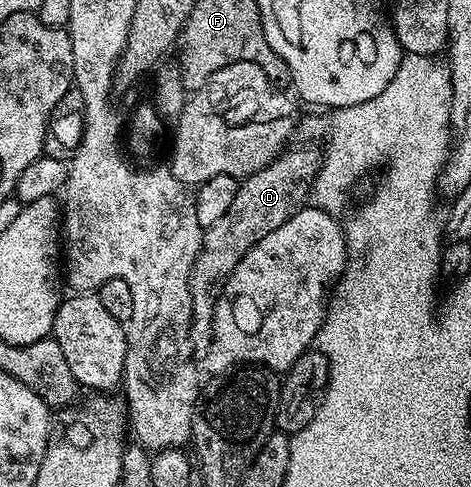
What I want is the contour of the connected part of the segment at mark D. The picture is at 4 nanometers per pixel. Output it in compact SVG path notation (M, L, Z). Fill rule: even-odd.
M293 147L283 150L282 154L272 160L264 169L247 175L245 179L241 180L236 189L236 198L232 200L232 206L228 209L228 213L224 213L224 217L220 217L220 221L216 221L216 225L203 230L202 248L192 265L192 273L190 274L192 313L194 314L188 336L191 344L205 344L209 340L210 326L212 325L218 294L222 292L226 278L230 276L232 269L236 269L238 262L246 256L248 249L252 249L260 240L268 237L268 233L272 233L272 229L280 229L280 225L284 225L284 221L288 221L291 215L303 206L305 199L302 198L305 195L307 198L311 194L314 178L317 177L318 171L322 167L322 151L314 147Z

